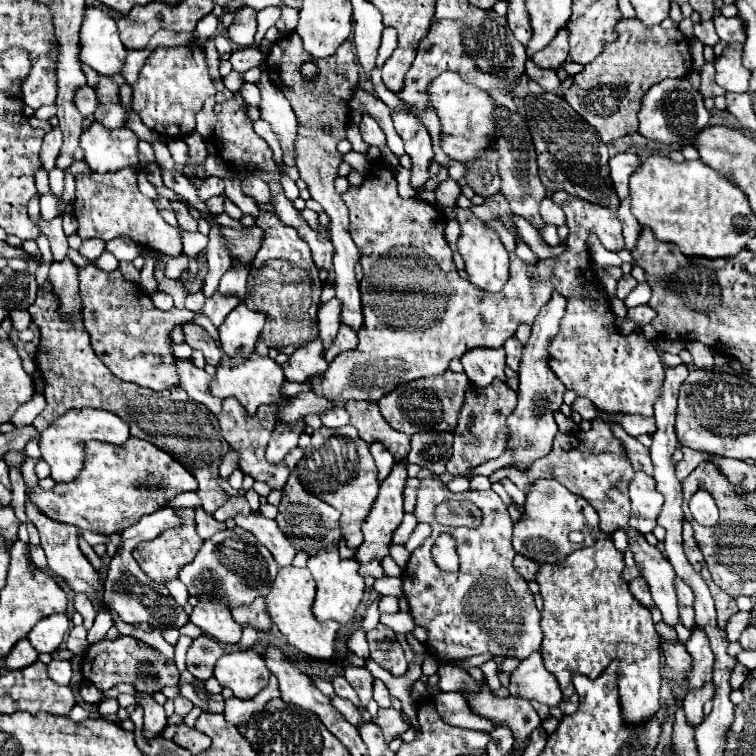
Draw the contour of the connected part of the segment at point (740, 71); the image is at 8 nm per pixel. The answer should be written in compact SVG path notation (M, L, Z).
M728 44L724 54L716 60L716 82L726 92L746 92L750 82L750 70L742 66L742 44Z

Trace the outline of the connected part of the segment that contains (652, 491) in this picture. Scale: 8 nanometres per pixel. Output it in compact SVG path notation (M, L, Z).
M636 472L636 476L630 482L630 502L630 526L640 534L652 532L658 524L656 520L664 504L664 496L660 496L660 492L654 486L654 478L650 478L644 472Z

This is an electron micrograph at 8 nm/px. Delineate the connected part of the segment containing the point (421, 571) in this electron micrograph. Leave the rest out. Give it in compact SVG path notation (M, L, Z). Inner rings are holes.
M438 476L432 478L424 478L420 484L420 492L418 492L418 506L416 506L416 518L418 522L428 522L432 526L432 534L430 538L424 540L422 546L418 546L412 556L410 556L410 564L402 574L404 580L404 596L408 598L410 604L410 614L414 618L414 622L418 626L424 626L428 630L428 652L432 652L434 656L438 656L440 662L450 662L450 660L464 660L468 656L476 656L476 654L486 654L490 652L494 658L518 658L524 660L530 654L540 650L540 642L542 642L542 630L540 630L540 612L534 604L534 596L528 588L528 582L514 570L512 560L514 560L514 548L512 548L512 518L508 514L506 504L502 502L502 498L494 492L494 490L484 490L484 492L476 492L476 490L468 490L462 494L454 494L448 488L444 488L438 482ZM448 498L456 498L456 500L472 500L484 514L482 526L472 530L472 528L450 528L450 526L442 526L436 522L436 506L442 500ZM442 532L450 532L456 540L458 540L458 556L460 556L460 570L446 574L440 572L436 568L436 564L430 558L430 546L434 544L434 538L438 538L438 534Z

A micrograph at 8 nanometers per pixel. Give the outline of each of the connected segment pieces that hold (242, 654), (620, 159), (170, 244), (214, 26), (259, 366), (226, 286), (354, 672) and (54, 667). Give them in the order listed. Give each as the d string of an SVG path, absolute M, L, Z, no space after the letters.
M252 648L250 650L234 650L234 652L226 654L226 656L222 656L216 662L214 676L220 682L220 686L230 688L236 698L252 698L252 696L256 696L260 690L264 690L268 686L268 680L270 680L270 672L268 672L268 668L264 664L264 658Z
M622 152L610 158L610 178L616 196L622 200L628 194L628 178L640 166L640 160L632 152Z
M124 168L118 172L90 172L76 176L76 200L74 216L78 220L80 238L102 238L112 240L118 236L132 238L138 244L144 244L148 250L156 250L168 256L180 256L182 240L174 226L170 226L158 212L154 200L146 198L138 190L138 172L134 168Z
M206 14L194 28L194 40L198 44L204 44L208 38L212 38L218 30L218 18L214 14Z
M256 350L250 352L250 356L246 356L246 358L240 351L232 358L224 354L220 366L216 370L218 370L218 374L212 380L212 392L216 392L216 396L220 396L220 398L236 396L244 404L248 414L256 414L258 406L262 406L262 404L282 402L282 396L280 396L280 384L284 380L282 366L268 356L260 356Z
M230 268L218 284L218 292L226 294L226 296L238 296L240 302L246 300L248 296L248 288L246 288L246 278L248 278L248 270L246 272L236 272L234 268Z
M348 666L344 678L352 684L352 688L356 690L360 702L366 706L372 700L372 684L374 684L374 676L368 668L358 668L358 666Z
M52 660L48 664L48 676L56 682L56 684L70 684L72 672L70 672L70 662L68 660Z

